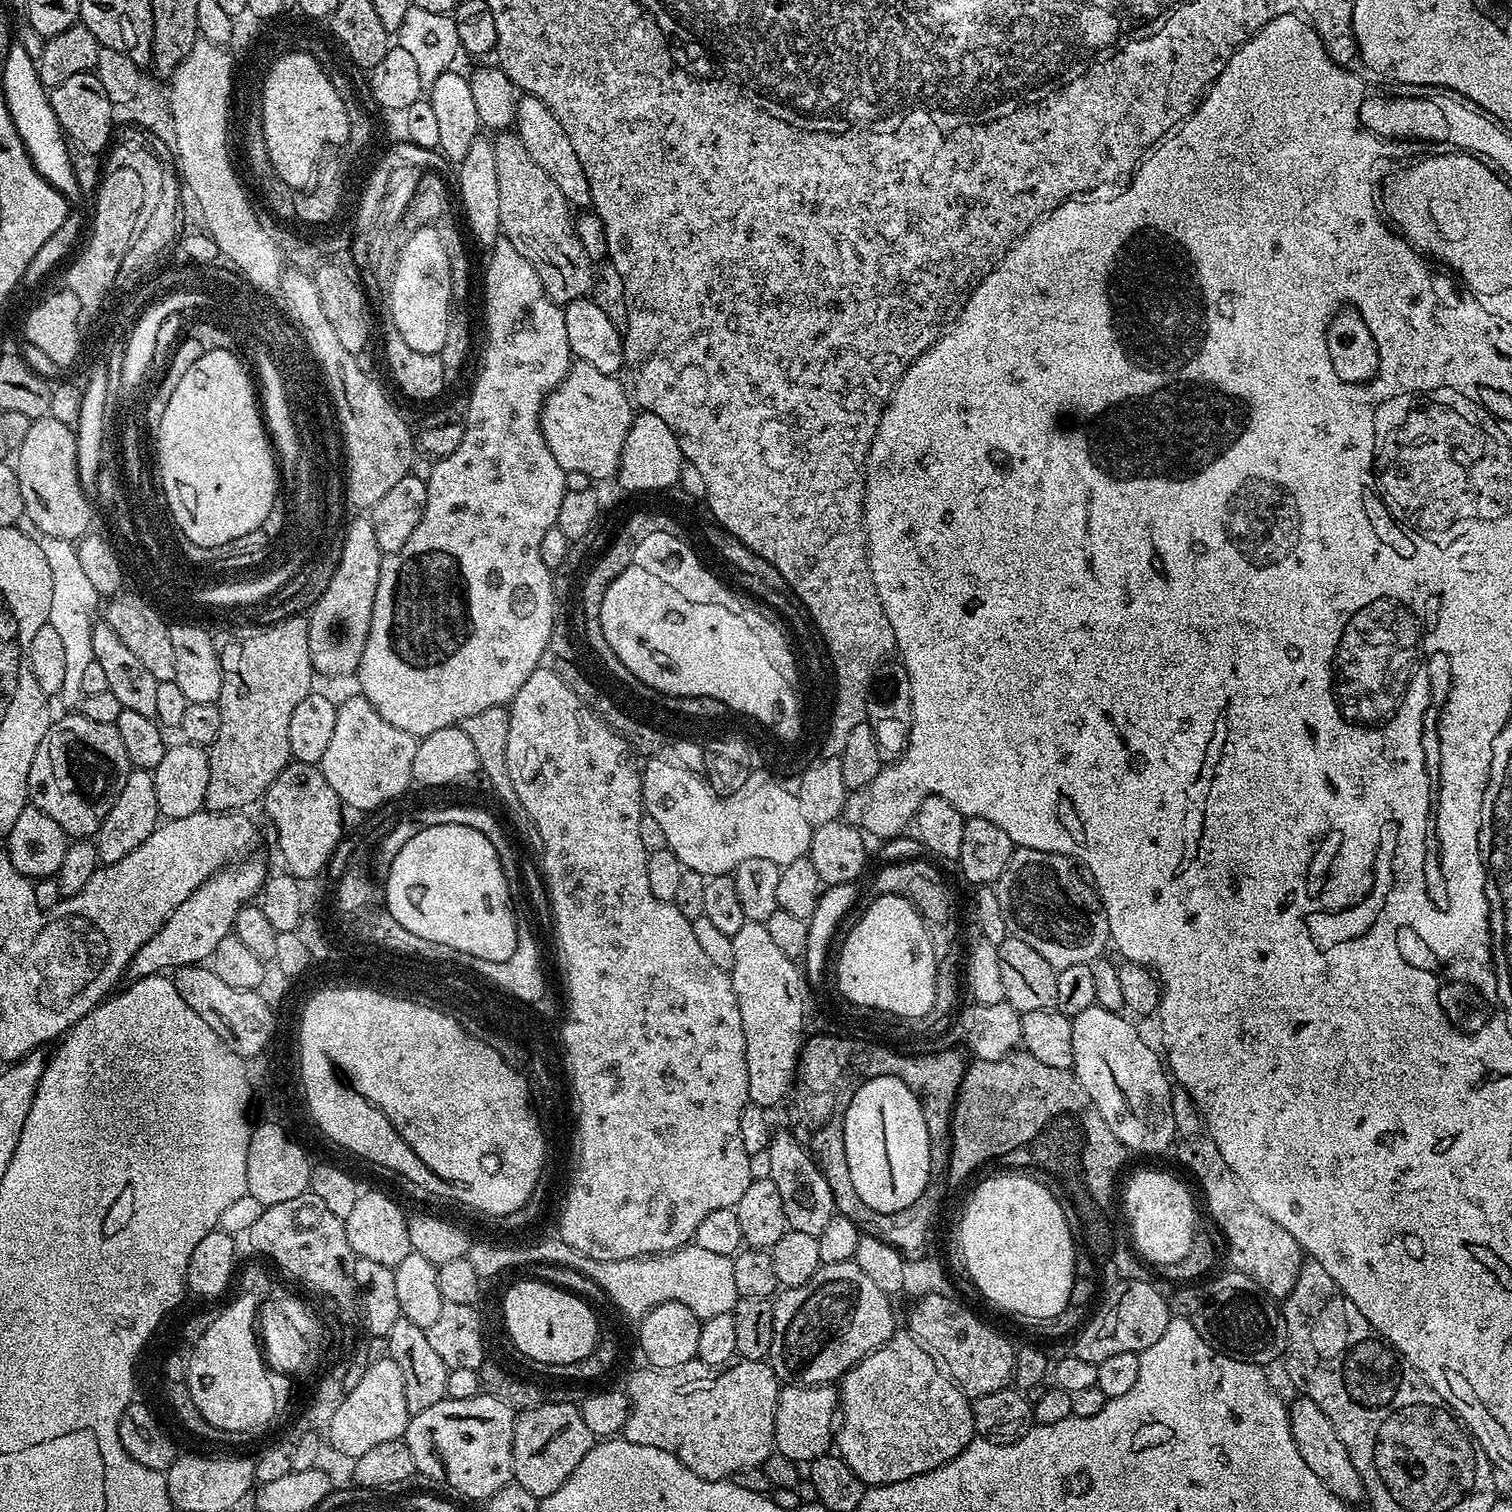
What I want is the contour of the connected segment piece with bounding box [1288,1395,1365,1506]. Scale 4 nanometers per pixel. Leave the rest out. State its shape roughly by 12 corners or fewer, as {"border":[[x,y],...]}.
{"border":[[1309,1396],[1288,1404],[1302,1462],[1338,1499],[1365,1499],[1334,1422]]}

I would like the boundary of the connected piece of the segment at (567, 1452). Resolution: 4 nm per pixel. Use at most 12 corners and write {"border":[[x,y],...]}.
{"border":[[575,1403],[517,1415],[512,1479],[554,1494],[592,1449]]}

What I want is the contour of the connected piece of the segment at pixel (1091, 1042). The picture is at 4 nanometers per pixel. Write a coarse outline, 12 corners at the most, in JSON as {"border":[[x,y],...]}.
{"border":[[1099,1006],[1074,1017],[1072,1068],[1132,1154],[1178,1136],[1161,1053]]}

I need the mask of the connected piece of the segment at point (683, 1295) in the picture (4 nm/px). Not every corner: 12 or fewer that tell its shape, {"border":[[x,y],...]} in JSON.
{"border":[[559,1238],[532,1260],[577,1268],[628,1316],[682,1302],[701,1321],[738,1299],[732,1257],[695,1246],[595,1260]]}

